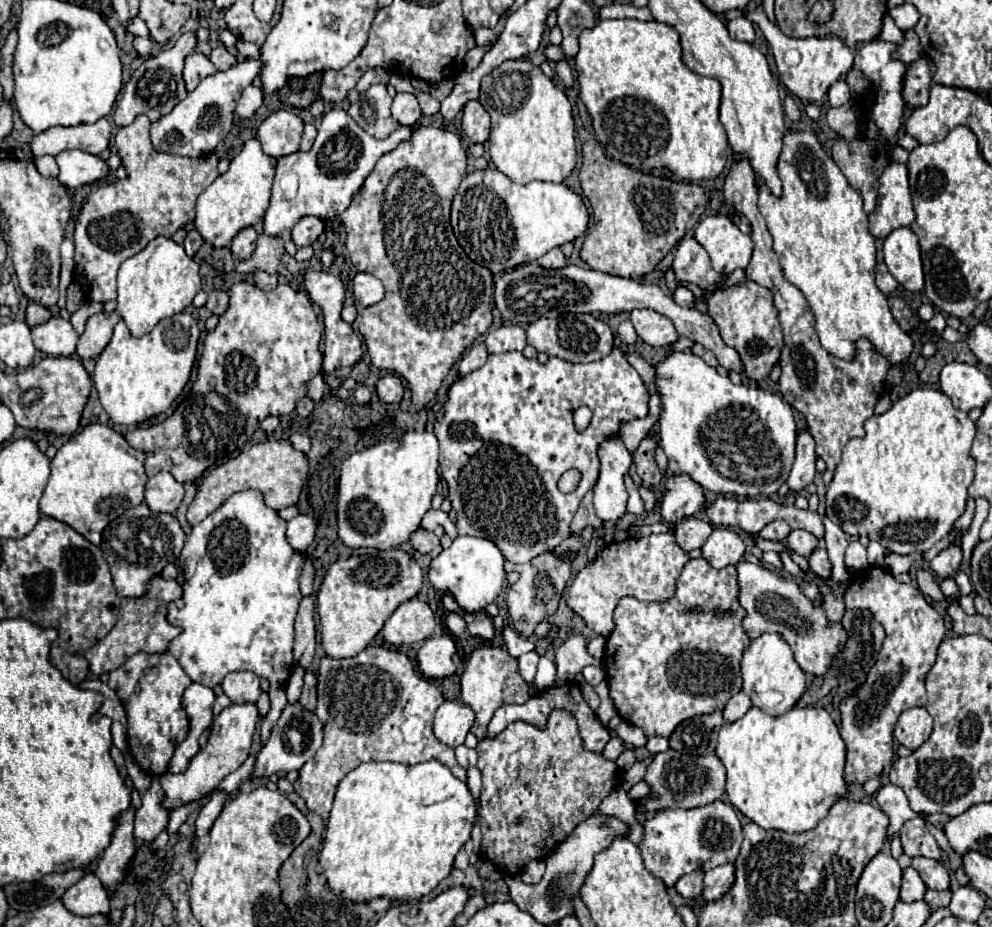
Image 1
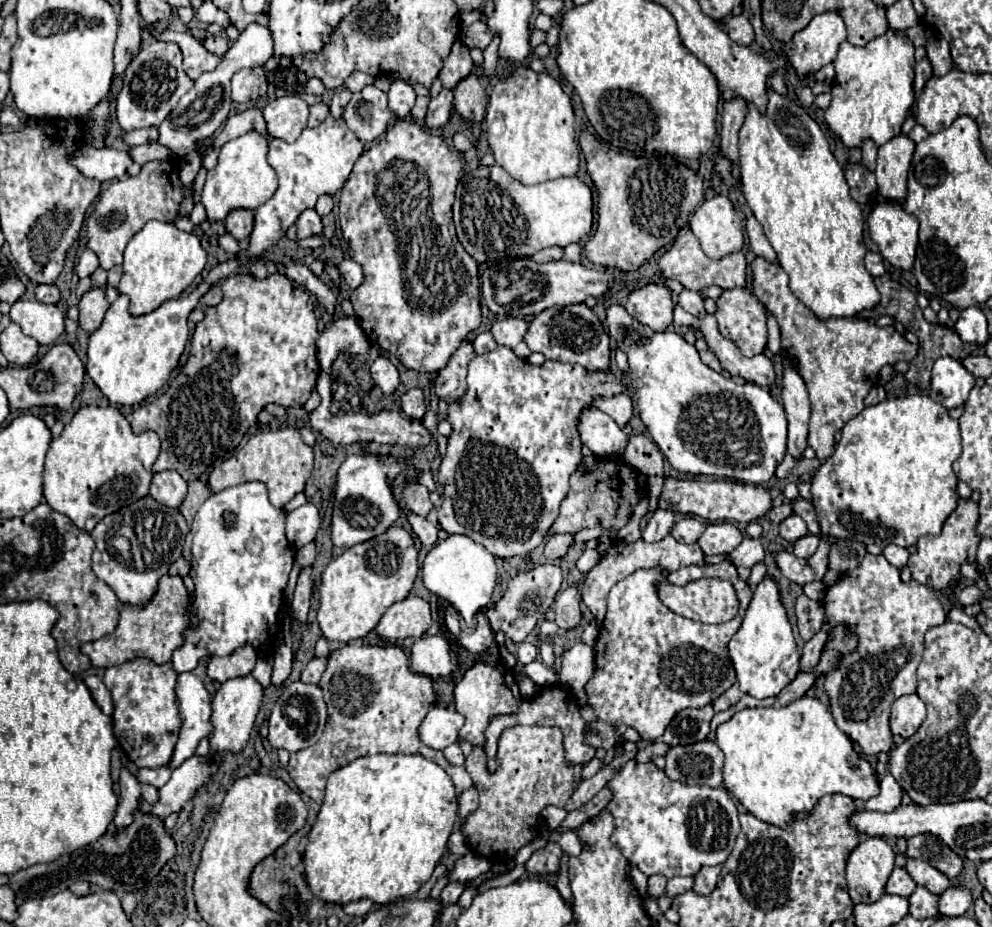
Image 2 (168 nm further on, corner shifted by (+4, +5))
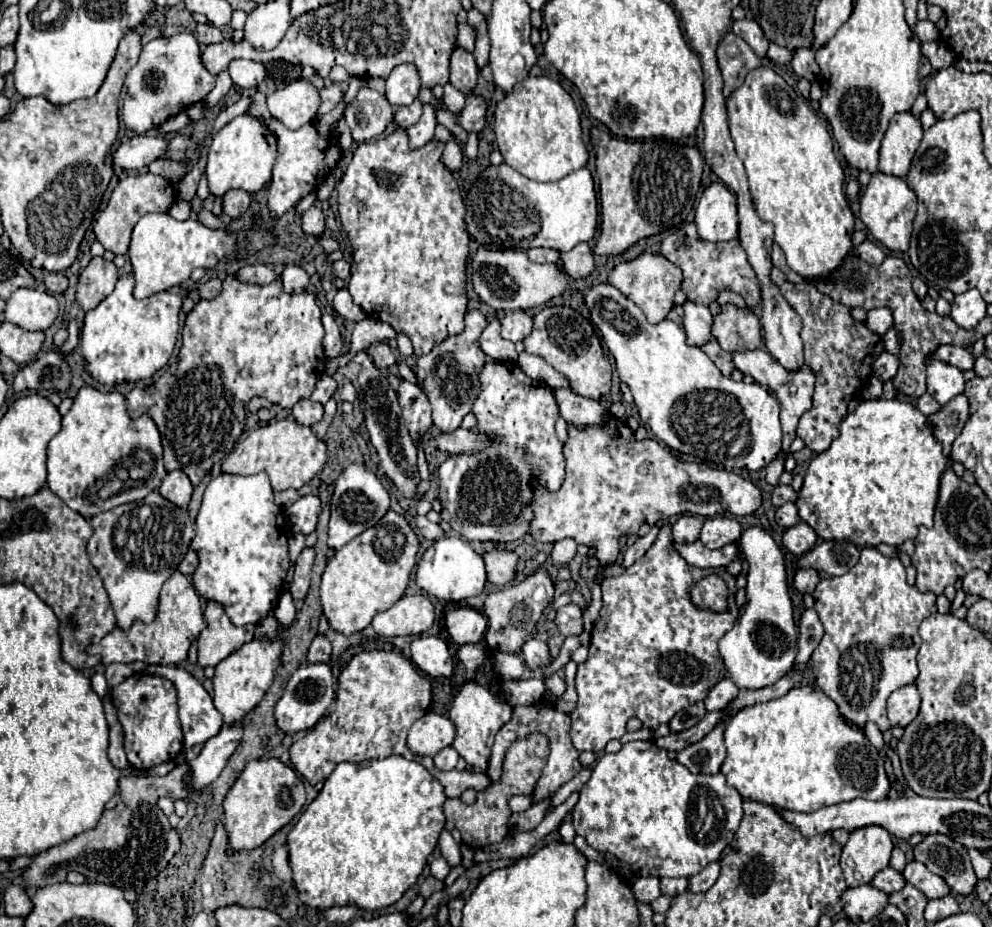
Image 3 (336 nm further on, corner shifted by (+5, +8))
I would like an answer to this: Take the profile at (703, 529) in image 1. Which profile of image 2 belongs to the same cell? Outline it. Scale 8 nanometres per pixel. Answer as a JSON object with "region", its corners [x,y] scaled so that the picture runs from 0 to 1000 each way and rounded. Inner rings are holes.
{"region":[[[688,558],[679,571],[677,571],[677,579],[685,586],[702,586],[706,581],[706,577],[710,575],[712,571],[712,562],[710,560],[704,560],[704,558]]]}

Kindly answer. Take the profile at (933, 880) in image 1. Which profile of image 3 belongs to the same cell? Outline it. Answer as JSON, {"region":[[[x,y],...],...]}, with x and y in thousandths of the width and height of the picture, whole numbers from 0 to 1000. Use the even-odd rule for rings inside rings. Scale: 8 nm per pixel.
{"region":[[[920,928],[912,934],[910,945],[916,954],[920,954],[922,958],[926,958],[936,971],[939,969],[951,969],[959,962],[959,958],[953,954],[953,949],[945,943],[941,943],[932,932]]]}

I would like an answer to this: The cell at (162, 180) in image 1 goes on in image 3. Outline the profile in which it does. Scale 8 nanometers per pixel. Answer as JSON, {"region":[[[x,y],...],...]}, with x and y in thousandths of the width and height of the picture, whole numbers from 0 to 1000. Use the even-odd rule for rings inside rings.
{"region":[[[146,186],[140,190],[124,190],[116,201],[110,214],[110,220],[96,237],[94,250],[106,270],[112,270],[114,274],[128,274],[132,248],[138,242],[138,237],[150,229],[170,229],[174,218],[176,218],[176,203],[164,190],[152,188],[152,186]]]}

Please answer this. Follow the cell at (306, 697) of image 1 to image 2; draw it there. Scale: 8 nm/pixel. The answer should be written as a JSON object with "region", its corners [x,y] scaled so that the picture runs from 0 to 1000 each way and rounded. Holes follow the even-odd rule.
{"region":[[[315,709],[315,713],[308,717],[308,722],[304,724],[304,735],[306,737],[321,737],[327,722],[331,717],[329,709]]]}

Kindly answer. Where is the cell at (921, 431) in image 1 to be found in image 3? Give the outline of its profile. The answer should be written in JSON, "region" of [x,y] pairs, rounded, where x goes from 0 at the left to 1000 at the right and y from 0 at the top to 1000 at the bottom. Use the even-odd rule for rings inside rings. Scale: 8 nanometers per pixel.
{"region":[[[870,431],[866,436],[866,440],[860,447],[854,447],[846,460],[848,470],[844,475],[840,475],[838,483],[824,490],[811,511],[811,520],[809,526],[805,531],[803,537],[803,548],[805,548],[805,557],[809,563],[814,563],[820,570],[820,554],[822,554],[822,574],[830,580],[830,583],[856,583],[864,589],[884,589],[884,587],[896,587],[896,589],[908,589],[912,583],[920,583],[924,578],[924,570],[932,567],[939,570],[941,567],[941,557],[943,557],[943,546],[947,539],[947,522],[949,522],[949,511],[955,507],[955,494],[951,490],[951,481],[943,475],[941,468],[941,457],[934,453],[932,447],[926,444],[924,438],[916,436],[916,434],[908,434],[908,431]]]}

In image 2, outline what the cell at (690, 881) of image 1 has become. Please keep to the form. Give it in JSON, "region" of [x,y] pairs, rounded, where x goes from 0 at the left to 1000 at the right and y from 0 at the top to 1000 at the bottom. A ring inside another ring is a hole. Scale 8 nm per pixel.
{"region":[[[677,946],[677,948],[673,948],[671,965],[673,965],[673,968],[681,968],[681,965],[685,965],[685,963],[696,961],[698,955],[700,955],[700,948],[698,948],[698,946]]]}

